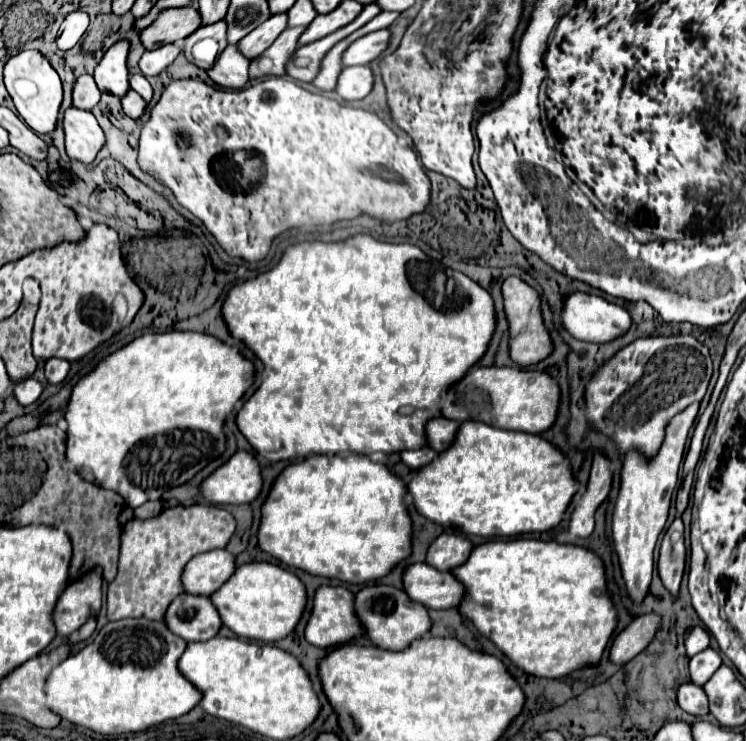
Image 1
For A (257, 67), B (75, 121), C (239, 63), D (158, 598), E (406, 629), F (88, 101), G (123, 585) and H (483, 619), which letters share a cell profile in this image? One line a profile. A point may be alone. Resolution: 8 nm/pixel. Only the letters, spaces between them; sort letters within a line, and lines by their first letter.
A
B
C
D G
E
F
H

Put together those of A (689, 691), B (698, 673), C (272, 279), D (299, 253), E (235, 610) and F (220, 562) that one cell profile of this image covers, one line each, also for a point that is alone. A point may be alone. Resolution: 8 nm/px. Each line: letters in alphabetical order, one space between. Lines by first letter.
A
B
C D
E
F

